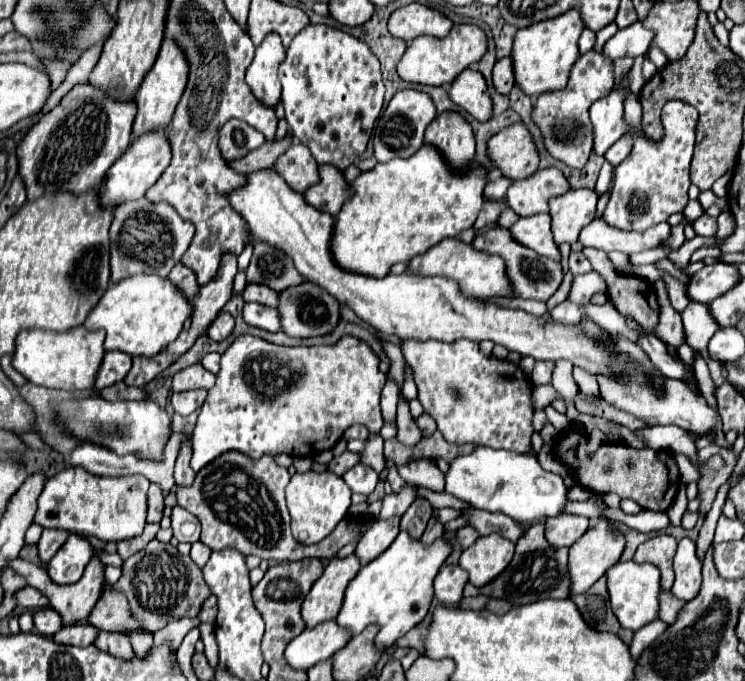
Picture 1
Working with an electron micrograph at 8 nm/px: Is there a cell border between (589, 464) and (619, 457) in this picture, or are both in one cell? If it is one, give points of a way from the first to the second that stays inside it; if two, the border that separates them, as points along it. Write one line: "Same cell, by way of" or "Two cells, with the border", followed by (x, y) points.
Same cell, by way of (604, 460)

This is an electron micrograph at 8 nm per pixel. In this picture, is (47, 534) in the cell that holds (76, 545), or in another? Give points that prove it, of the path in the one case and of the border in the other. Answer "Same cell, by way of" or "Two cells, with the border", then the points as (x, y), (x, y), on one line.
Two cells, with the border (48, 562), (60, 550), (60, 547), (66, 543), (70, 533)

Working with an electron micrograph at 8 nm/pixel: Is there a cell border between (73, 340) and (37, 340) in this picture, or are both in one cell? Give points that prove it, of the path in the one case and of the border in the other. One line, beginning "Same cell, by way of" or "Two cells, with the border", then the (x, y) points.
Same cell, by way of (50, 348)

